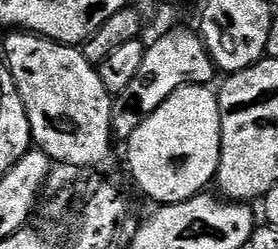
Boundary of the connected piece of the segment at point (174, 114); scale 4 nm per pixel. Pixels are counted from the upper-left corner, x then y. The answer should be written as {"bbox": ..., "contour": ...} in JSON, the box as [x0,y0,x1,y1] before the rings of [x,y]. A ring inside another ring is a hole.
{"bbox":[127,85,221,204],"contour":[[[208,85],[184,86],[179,88],[131,136],[127,139],[129,146],[129,170],[137,181],[137,186],[149,198],[154,198],[154,203],[168,204],[182,202],[202,193],[205,186],[214,181],[217,176],[217,165],[221,155],[221,117],[219,116],[219,104],[217,94],[209,91]]]}

